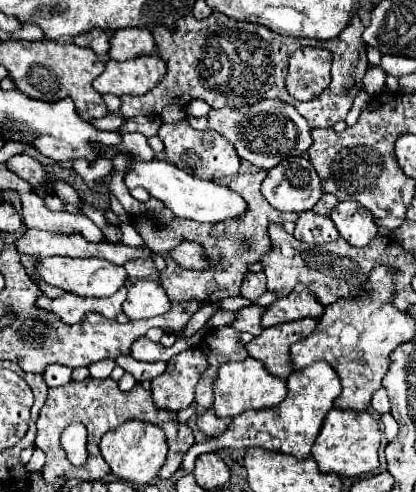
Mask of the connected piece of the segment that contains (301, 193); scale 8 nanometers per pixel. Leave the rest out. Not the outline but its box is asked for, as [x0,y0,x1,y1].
[262,157,322,213]

